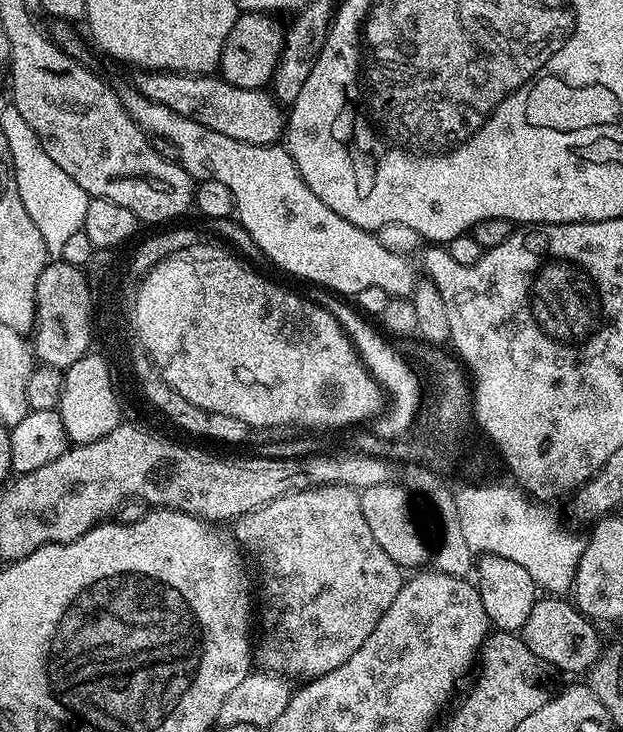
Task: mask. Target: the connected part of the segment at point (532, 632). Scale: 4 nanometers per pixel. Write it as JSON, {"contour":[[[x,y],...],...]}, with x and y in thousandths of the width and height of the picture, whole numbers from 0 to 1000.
{"contour":[[[905,817],[862,818],[851,833],[851,844],[844,844],[841,858],[831,867],[864,899],[888,914],[900,913],[905,918],[942,919],[955,907],[966,889],[963,863],[955,851],[933,839],[923,824],[905,821]]]}

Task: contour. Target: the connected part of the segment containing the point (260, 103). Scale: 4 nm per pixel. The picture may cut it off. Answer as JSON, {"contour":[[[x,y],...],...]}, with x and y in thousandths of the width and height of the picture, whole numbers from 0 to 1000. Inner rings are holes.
{"contour":[[[226,97],[215,117],[234,134],[270,145],[279,156],[324,167],[363,189],[382,189],[382,194],[440,197],[457,184],[459,153],[435,124],[424,120],[384,120],[364,115],[347,101],[303,101],[300,98]]]}

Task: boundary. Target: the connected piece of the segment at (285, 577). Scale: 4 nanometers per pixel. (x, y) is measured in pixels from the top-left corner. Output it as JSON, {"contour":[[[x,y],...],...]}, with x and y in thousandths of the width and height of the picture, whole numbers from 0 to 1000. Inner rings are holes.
{"contour":[[[518,661],[509,667],[453,675],[435,683],[427,691],[384,706],[376,716],[376,731],[379,742],[401,761],[409,786],[414,788],[414,858],[419,858],[424,865],[414,869],[408,880],[409,906],[419,914],[464,926],[483,923],[480,928],[488,932],[530,921],[530,915],[543,915],[543,910],[549,910],[549,904],[555,904],[555,899],[562,899],[562,893],[568,893],[568,888],[575,888],[575,883],[581,883],[581,877],[587,877],[587,872],[594,872],[600,855],[607,855],[613,839],[620,839],[620,833],[626,833],[626,822],[632,822],[639,806],[652,791],[642,772],[629,766],[626,757],[620,757],[620,751],[613,751],[613,746],[607,746],[600,728],[596,727],[594,717],[587,713],[587,702],[581,702],[578,672],[554,661]]]}

